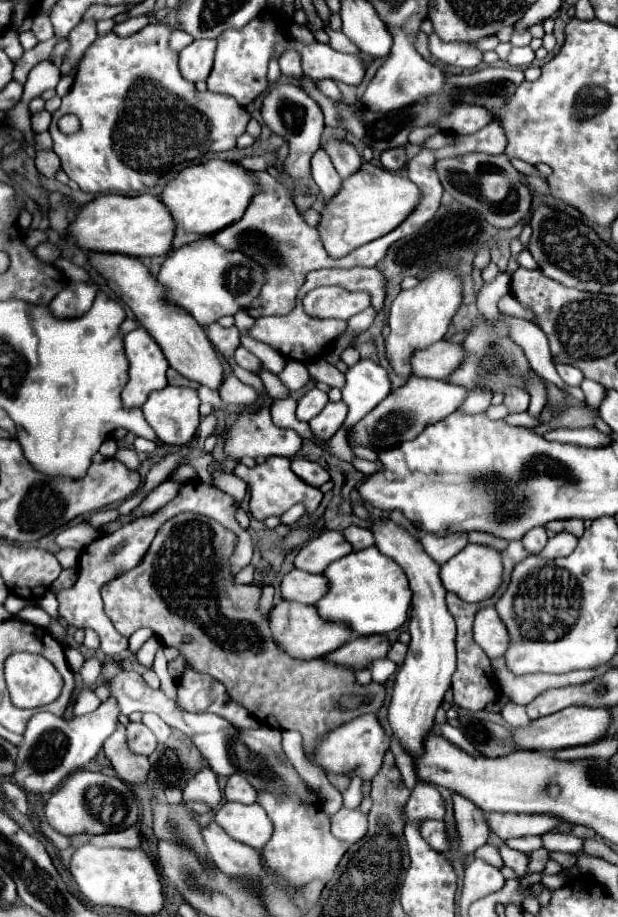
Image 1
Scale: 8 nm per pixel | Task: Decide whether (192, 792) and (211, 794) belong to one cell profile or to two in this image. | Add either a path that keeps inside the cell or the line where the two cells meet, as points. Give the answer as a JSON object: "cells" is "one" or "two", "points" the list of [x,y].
{"cells":"one","points":[[202,793]]}

